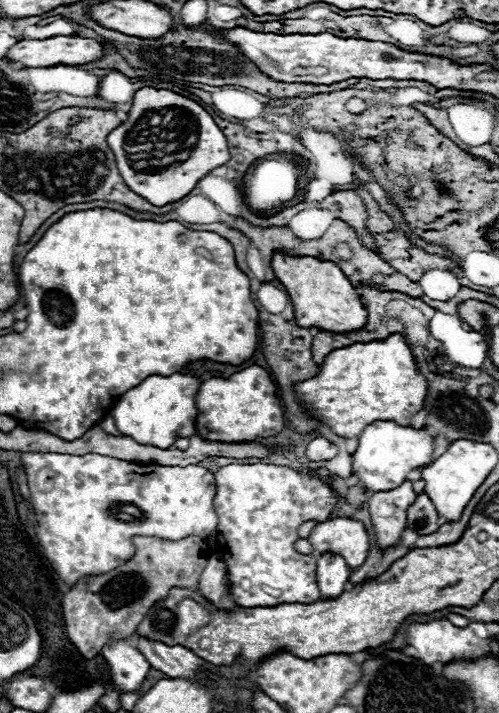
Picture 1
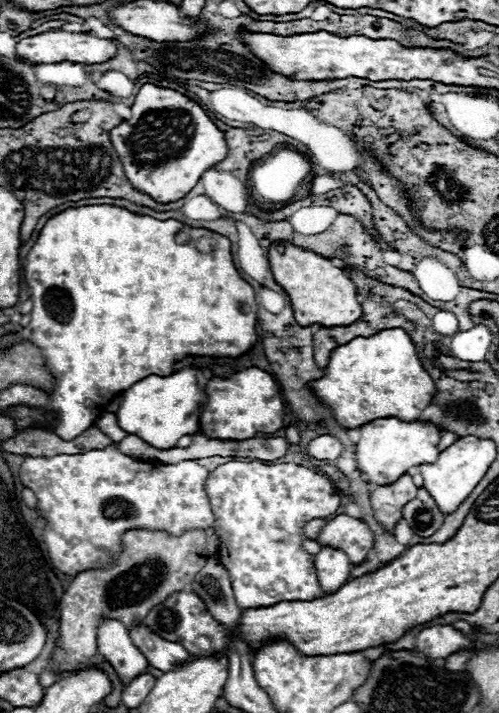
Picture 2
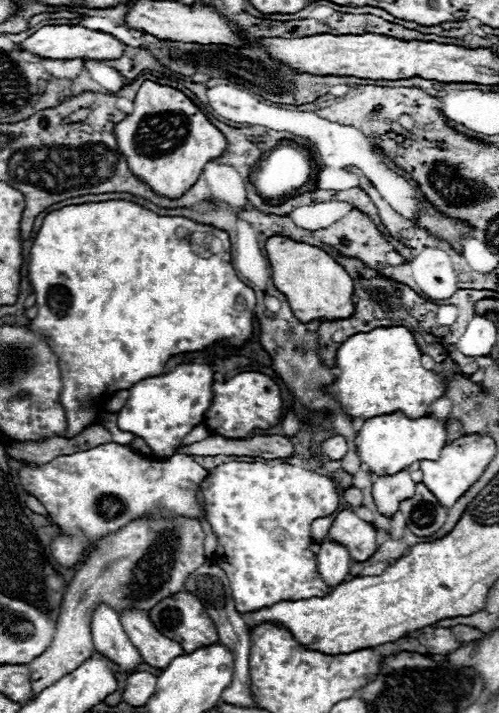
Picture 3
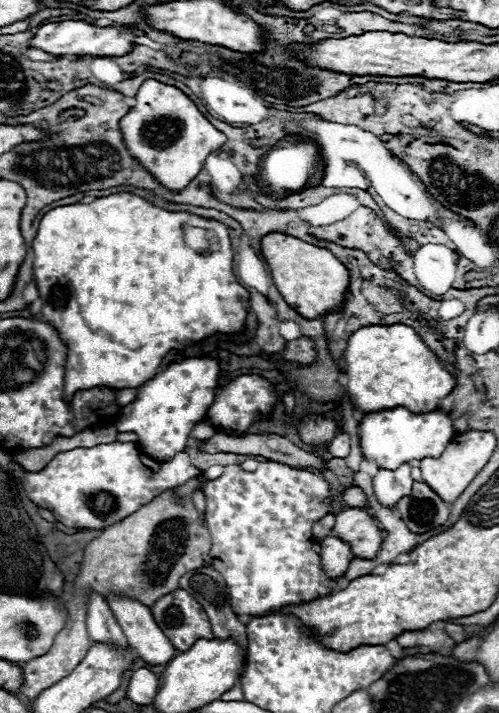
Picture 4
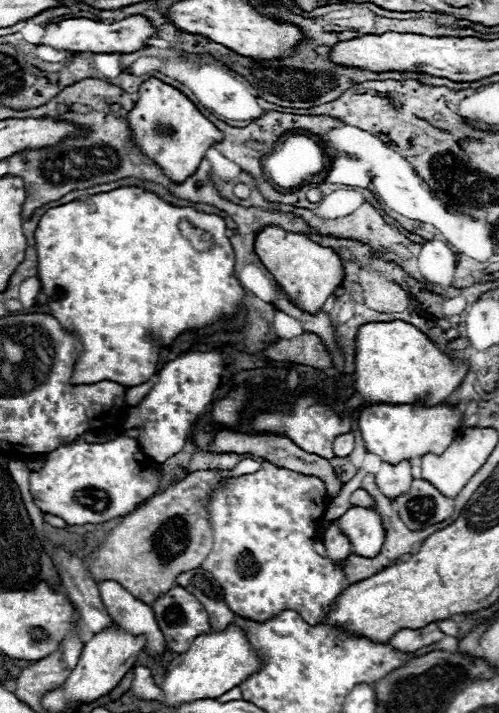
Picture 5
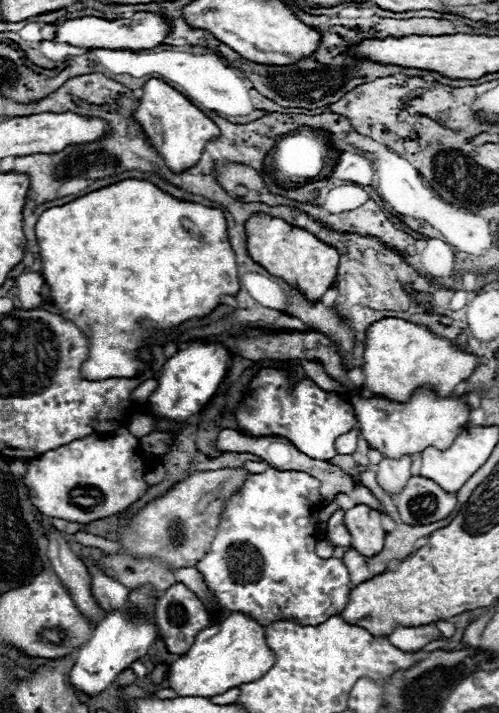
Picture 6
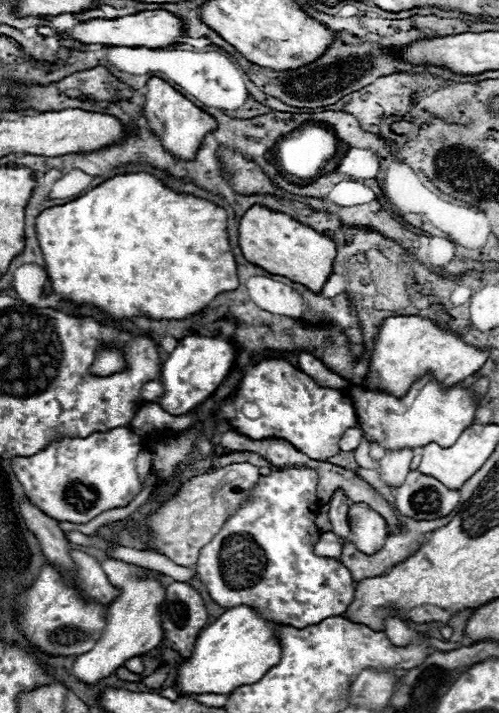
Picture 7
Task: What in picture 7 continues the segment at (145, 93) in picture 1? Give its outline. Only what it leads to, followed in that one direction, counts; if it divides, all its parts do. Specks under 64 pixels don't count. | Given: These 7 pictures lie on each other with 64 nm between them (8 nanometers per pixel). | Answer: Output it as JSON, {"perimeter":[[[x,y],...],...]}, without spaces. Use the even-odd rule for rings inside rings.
{"perimeter":[[[156,76],[150,78],[146,86],[148,86],[148,92],[144,94],[146,96],[144,118],[148,120],[150,130],[160,138],[164,150],[170,152],[176,160],[184,160],[184,162],[194,160],[204,136],[218,128],[216,120],[210,114],[206,114],[204,110],[200,110],[198,106],[194,106],[186,96],[182,96],[162,78],[156,78]]]}

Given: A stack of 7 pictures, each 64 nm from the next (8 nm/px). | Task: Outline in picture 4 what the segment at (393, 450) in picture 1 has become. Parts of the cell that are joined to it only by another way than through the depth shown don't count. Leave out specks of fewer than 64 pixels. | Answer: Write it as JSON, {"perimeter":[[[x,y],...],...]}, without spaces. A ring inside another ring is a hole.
{"perimeter":[[[406,408],[380,410],[374,414],[366,414],[358,428],[362,456],[374,460],[380,468],[396,470],[404,462],[422,460],[422,458],[438,458],[448,442],[454,438],[452,418],[438,410],[426,414],[412,414]]]}

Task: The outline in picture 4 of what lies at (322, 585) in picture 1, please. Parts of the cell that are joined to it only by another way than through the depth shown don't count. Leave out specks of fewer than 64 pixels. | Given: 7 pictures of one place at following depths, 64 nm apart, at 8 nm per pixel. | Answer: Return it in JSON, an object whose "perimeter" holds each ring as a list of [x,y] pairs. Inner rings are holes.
{"perimeter":[[[326,536],[322,542],[322,552],[320,552],[320,562],[322,562],[322,570],[328,578],[342,578],[348,570],[348,562],[352,562],[352,552],[350,546],[346,542],[342,542],[336,536]]]}

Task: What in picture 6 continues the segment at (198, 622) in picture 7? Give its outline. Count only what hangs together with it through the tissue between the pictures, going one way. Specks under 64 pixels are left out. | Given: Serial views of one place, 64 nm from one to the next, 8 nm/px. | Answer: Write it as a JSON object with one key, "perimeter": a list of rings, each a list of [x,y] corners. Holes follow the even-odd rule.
{"perimeter":[[[174,584],[170,586],[164,594],[158,596],[156,600],[156,610],[154,610],[156,624],[160,628],[160,636],[166,642],[166,648],[174,654],[184,654],[190,650],[194,644],[194,638],[200,630],[210,626],[210,616],[204,604],[198,600],[196,594],[192,594],[184,584]]]}

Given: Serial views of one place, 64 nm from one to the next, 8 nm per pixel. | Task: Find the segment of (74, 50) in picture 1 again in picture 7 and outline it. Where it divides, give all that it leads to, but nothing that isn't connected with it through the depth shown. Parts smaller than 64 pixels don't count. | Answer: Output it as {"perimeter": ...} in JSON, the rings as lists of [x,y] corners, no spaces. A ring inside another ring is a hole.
{"perimeter":[[[146,10],[132,16],[122,16],[116,20],[104,20],[104,18],[92,18],[86,22],[78,22],[68,32],[68,38],[74,38],[84,44],[102,44],[102,46],[130,46],[130,48],[166,48],[176,44],[176,40],[182,34],[182,20],[178,20],[174,14],[166,10]]]}

